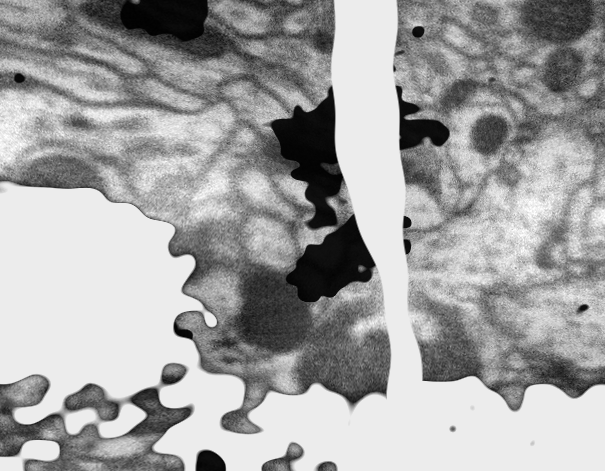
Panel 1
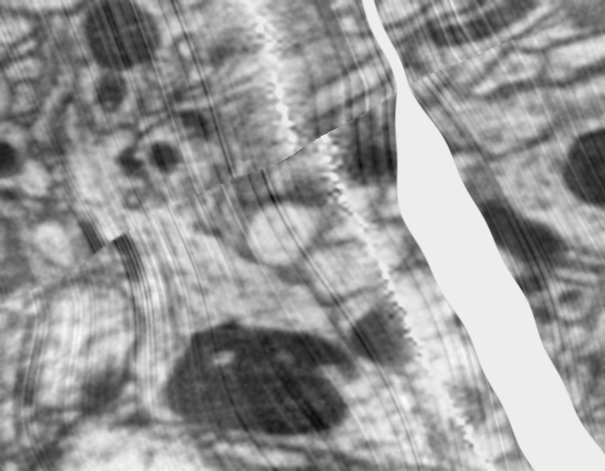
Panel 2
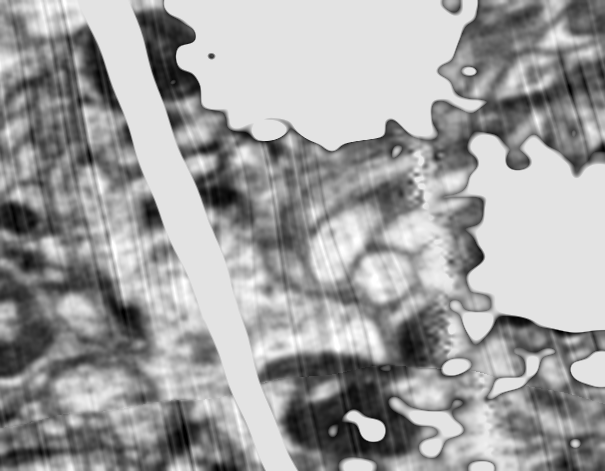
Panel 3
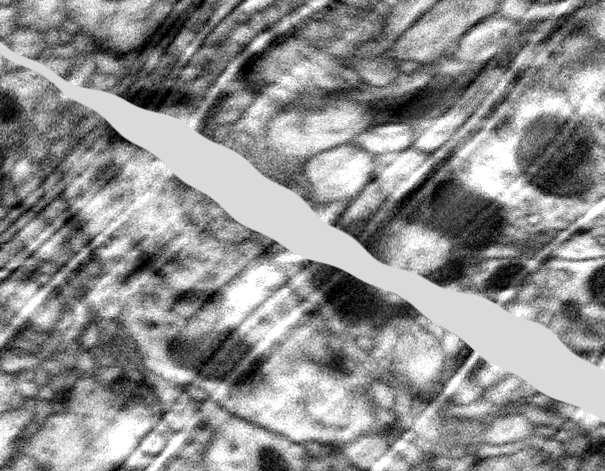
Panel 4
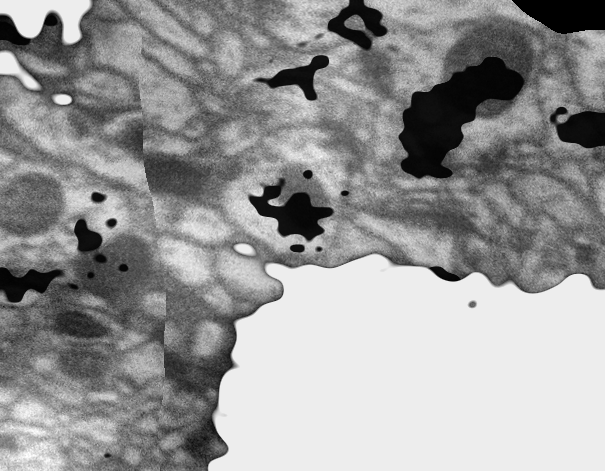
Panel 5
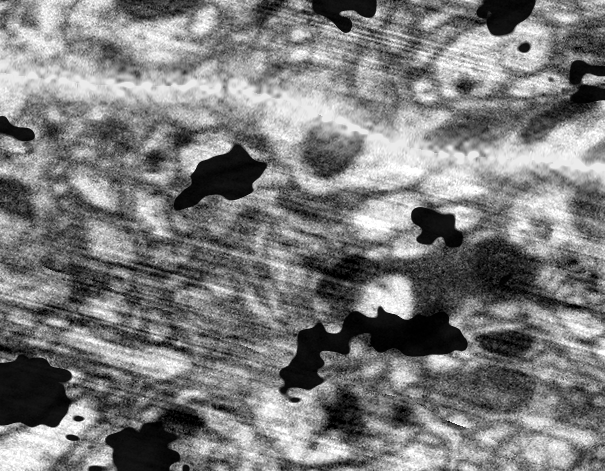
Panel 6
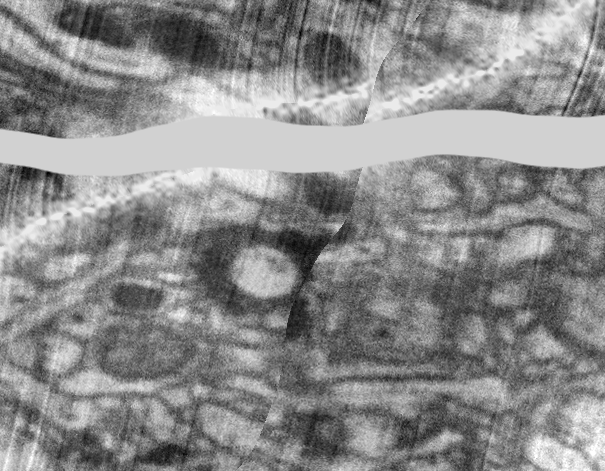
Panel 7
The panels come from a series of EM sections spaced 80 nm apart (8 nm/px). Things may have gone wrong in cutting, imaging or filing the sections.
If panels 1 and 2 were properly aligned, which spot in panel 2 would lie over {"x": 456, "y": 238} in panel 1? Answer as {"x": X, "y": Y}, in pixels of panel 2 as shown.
{"x": 215, "y": 265}

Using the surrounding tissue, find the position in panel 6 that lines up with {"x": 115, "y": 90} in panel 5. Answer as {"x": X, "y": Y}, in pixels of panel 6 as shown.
{"x": 503, "y": 92}

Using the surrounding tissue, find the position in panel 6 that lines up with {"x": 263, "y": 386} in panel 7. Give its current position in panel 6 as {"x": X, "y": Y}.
{"x": 395, "y": 423}

